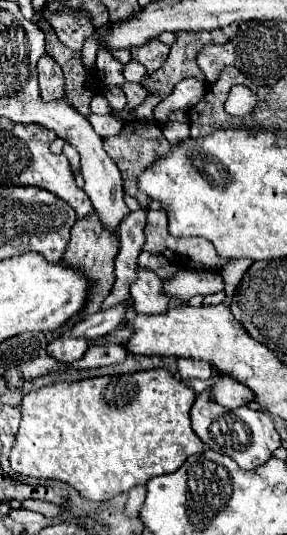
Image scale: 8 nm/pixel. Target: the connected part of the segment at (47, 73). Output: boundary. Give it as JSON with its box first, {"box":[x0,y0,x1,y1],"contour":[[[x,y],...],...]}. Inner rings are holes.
{"box":[37,54,65,102],"contour":[[[43,54],[41,60],[39,60],[37,70],[39,70],[41,98],[45,102],[61,98],[65,92],[63,92],[63,74],[61,74],[61,68],[57,66],[57,62],[53,62],[53,58]]]}

